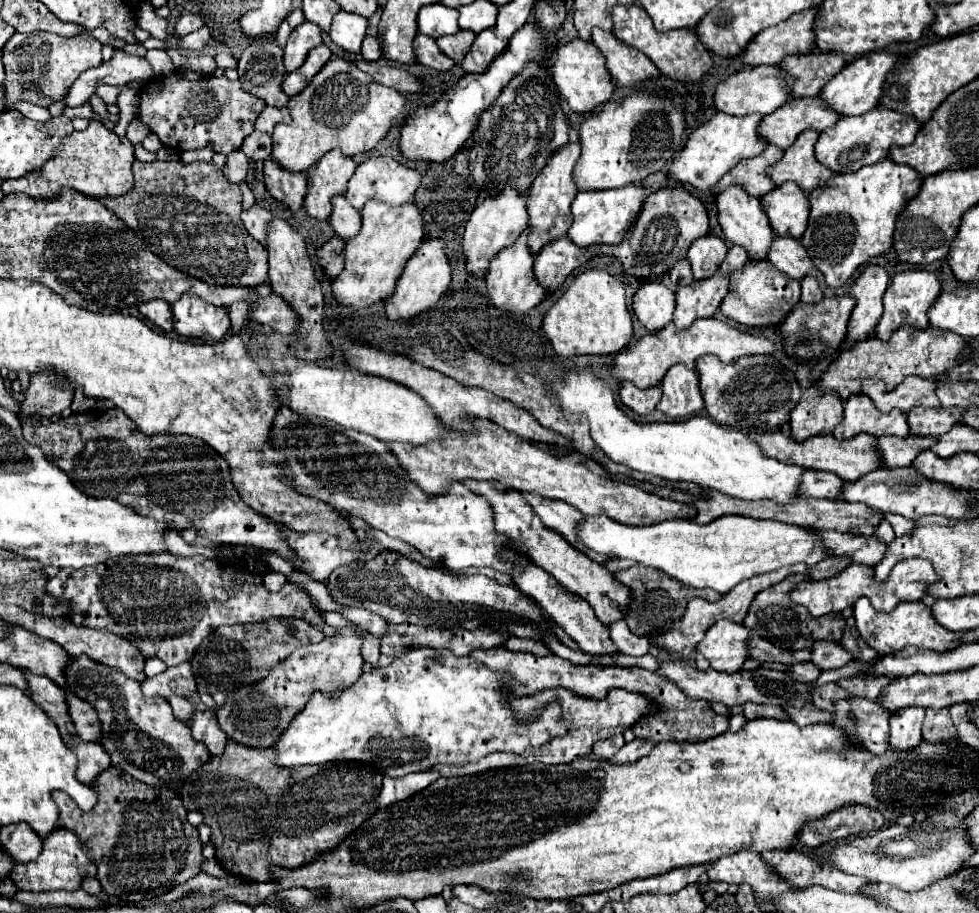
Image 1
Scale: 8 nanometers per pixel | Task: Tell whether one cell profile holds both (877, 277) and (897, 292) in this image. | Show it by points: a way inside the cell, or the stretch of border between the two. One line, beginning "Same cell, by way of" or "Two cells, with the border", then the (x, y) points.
Two cells, with the border (873, 334), (884, 312), (883, 296), (889, 287), (891, 278)

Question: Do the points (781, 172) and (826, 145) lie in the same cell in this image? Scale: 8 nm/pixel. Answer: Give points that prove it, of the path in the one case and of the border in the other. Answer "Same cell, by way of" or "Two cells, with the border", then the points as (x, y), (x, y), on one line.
Two cells, with the border (820, 133), (819, 139), (815, 144), (815, 156), (823, 166), (827, 166), (834, 173)

